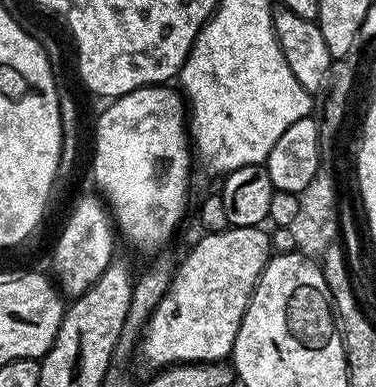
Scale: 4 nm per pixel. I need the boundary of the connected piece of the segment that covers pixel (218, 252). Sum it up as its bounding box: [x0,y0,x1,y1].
[141,226,273,369]

